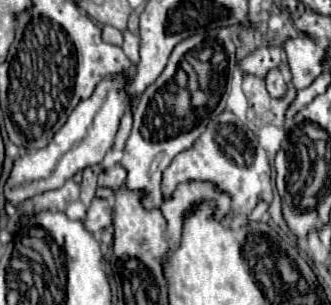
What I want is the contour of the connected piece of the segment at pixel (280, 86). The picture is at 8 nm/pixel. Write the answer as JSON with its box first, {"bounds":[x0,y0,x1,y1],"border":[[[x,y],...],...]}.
{"bounds":[265,69,287,99],"border":[[[279,69],[269,71],[265,83],[267,83],[267,91],[269,91],[269,95],[271,95],[273,99],[283,99],[283,97],[285,97],[287,85],[285,85],[285,79],[283,79],[283,75],[281,75]]]}

